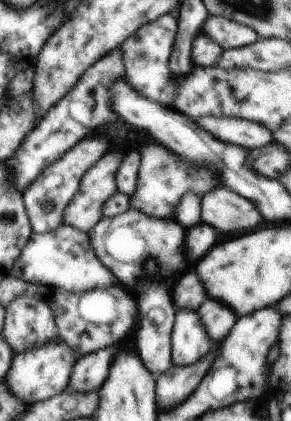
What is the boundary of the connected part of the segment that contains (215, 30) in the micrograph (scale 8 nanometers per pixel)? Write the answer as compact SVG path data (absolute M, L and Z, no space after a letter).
M208 16L204 22L204 32L222 48L248 46L258 38L258 34L252 28L232 22L228 18L222 18L222 16Z

